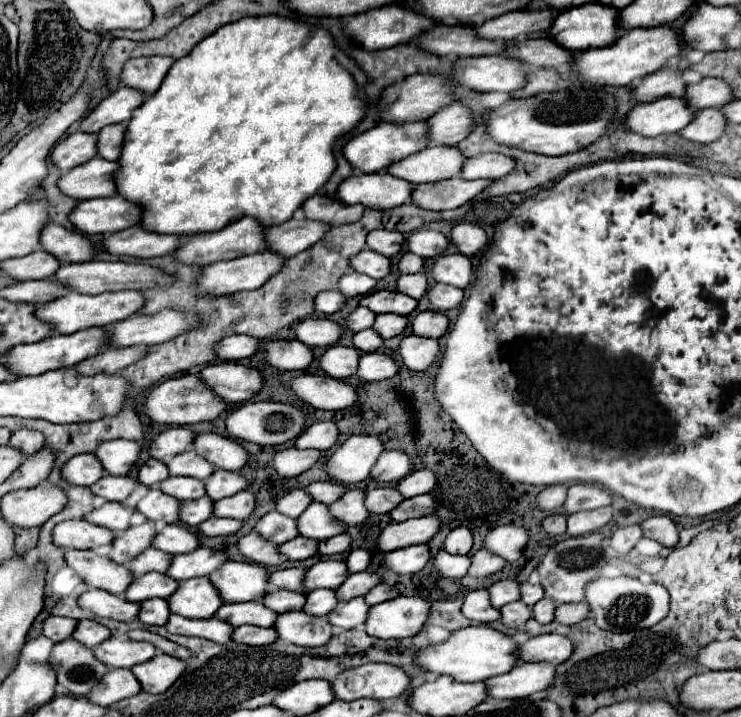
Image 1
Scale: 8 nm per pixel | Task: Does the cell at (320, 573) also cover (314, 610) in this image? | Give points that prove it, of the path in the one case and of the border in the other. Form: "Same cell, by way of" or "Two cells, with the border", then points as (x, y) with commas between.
Two cells, with the border (305, 595), (316, 589), (331, 589), (335, 591)

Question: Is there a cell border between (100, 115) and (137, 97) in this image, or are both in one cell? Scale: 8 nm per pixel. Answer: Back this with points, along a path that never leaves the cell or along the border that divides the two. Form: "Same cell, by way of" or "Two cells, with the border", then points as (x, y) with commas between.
Same cell, by way of (118, 109)

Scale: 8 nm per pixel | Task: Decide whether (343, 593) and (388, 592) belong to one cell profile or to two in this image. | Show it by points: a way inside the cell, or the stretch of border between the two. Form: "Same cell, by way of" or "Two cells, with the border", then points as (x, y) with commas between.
Two cells, with the border (363, 597), (365, 596), (365, 594), (367, 594), (369, 590), (371, 590), (371, 588), (373, 588), (373, 586), (382, 583)

